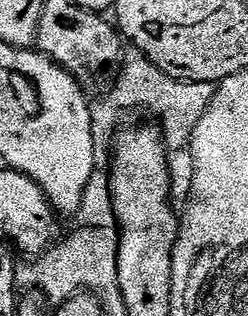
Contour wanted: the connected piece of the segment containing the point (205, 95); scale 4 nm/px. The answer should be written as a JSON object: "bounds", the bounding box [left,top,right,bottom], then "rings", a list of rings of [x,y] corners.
{"bounds":[91,38,215,165],"rings":[[[127,38],[119,39],[119,53],[102,72],[91,77],[91,135],[94,138],[97,165],[105,165],[111,157],[112,139],[119,131],[118,116],[128,110],[142,108],[156,117],[165,143],[171,148],[184,149],[191,143],[194,128],[205,114],[215,96],[215,85],[210,82],[184,82],[170,77],[159,69],[140,49],[130,46]]]}

